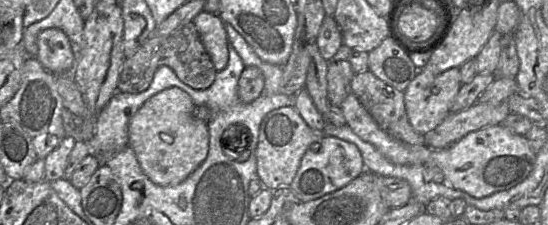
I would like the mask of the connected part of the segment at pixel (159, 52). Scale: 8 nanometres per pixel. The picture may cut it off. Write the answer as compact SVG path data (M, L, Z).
M192 20L178 27L167 37L151 35L132 56L125 58L120 71L117 90L124 93L145 91L150 86L156 70L162 65L170 67L179 80L194 89L209 88L217 74Z

